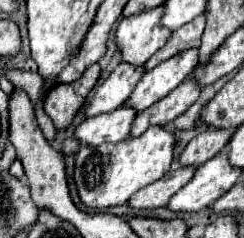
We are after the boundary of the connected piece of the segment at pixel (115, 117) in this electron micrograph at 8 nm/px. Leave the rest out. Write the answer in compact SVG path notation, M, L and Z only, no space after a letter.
M117 107L115 111L109 111L105 115L97 115L93 119L85 119L77 131L75 137L87 145L101 145L101 143L117 143L123 141L129 131L131 125L135 121L137 111L133 111L133 107Z

